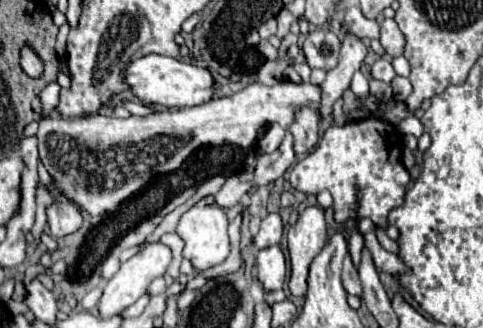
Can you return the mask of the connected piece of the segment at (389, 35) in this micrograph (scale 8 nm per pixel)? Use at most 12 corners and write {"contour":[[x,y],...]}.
{"contour":[[392,18],[380,20],[380,44],[400,56],[404,36]]}

